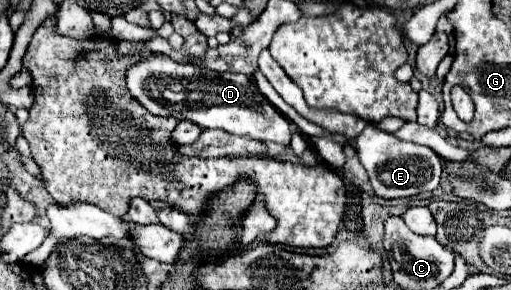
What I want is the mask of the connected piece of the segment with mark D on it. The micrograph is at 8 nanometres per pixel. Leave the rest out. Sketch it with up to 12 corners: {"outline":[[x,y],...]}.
{"outline":[[150,54],[126,88],[150,114],[290,144],[244,74]]}

